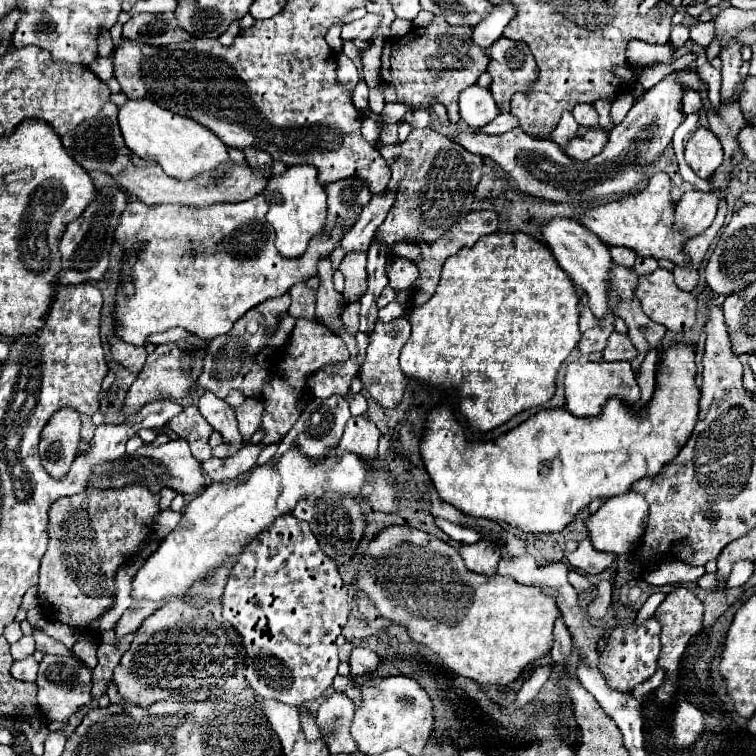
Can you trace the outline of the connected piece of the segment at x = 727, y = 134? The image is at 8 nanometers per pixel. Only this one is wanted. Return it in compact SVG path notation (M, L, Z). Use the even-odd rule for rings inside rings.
M696 65L692 67L692 72L696 73L700 80L699 94L701 96L703 107L707 110L708 122L710 122L712 130L716 130L716 134L720 136L722 146L724 146L724 152L726 152L724 164L716 170L714 186L726 188L728 174L730 174L730 172L736 168L736 164L740 164L742 158L744 158L742 152L740 152L740 148L738 148L736 136L738 136L740 128L746 126L746 120L742 118L742 112L740 112L740 106L738 106L738 104L732 104L732 106L720 106L718 114L714 114L714 110L710 108L707 83L700 76Z

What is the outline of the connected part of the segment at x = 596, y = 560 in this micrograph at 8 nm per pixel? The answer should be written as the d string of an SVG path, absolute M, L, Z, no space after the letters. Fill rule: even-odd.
M586 538L578 544L578 550L572 554L566 554L566 558L574 568L584 570L586 574L602 574L612 566L612 562L616 560L616 554L596 550L592 542Z

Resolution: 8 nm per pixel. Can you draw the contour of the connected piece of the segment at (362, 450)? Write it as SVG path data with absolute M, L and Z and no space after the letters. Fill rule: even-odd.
M352 416L346 422L344 434L340 438L340 444L344 450L354 450L356 454L366 454L366 458L376 458L380 432L376 424L366 416Z

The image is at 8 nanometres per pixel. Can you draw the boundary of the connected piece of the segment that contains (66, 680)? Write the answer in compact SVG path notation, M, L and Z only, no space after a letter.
M44 656L38 670L38 706L48 720L68 720L92 700L92 670L74 656Z

